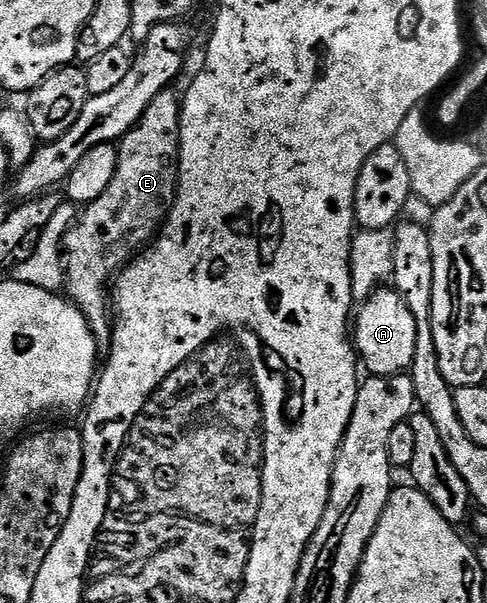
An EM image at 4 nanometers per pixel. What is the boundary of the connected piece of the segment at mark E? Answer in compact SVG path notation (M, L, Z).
M169 89L158 93L158 97L154 97L154 101L150 101L150 105L146 109L146 113L142 113L139 123L128 131L123 139L118 143L118 169L114 169L114 181L110 181L110 185L106 185L106 193L102 193L102 197L98 197L95 201L87 204L83 208L82 214L79 216L78 222L73 225L64 235L64 243L62 248L63 258L66 261L66 295L71 302L76 304L78 310L86 317L86 321L92 330L92 336L96 339L97 344L108 345L112 342L112 325L114 322L114 311L110 306L110 284L115 280L116 276L148 246L160 234L160 229L168 219L170 209L176 204L176 188L180 182L180 105L182 99L175 90Z

